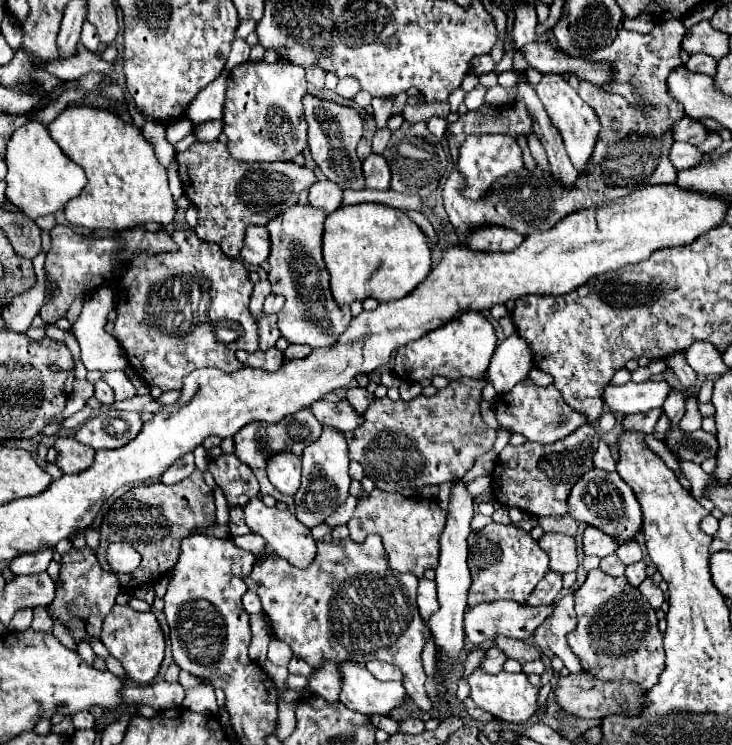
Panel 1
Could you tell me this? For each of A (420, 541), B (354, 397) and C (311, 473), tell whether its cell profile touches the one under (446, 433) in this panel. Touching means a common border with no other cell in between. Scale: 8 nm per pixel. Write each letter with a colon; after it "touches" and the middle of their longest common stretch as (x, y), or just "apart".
A: touches (386, 490)
B: touches (368, 406)
C: touches (346, 445)

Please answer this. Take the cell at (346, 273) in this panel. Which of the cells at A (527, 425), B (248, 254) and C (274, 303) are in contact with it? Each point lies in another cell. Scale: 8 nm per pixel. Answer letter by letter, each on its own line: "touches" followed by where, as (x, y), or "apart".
A: apart
B: apart
C: apart

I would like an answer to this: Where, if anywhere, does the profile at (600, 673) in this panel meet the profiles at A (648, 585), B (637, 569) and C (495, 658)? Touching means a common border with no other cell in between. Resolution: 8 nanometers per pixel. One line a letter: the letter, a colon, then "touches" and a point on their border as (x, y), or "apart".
A: touches (646, 598)
B: touches (629, 582)
C: apart

